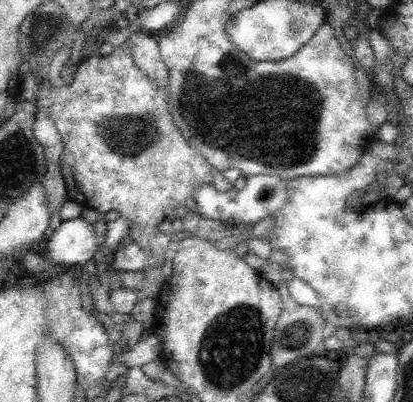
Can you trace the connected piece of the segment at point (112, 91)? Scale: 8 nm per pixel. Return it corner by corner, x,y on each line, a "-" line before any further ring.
132,36
121,46
115,47
114,51
109,55
102,56
99,51
93,51
88,58
83,59
75,68
70,69
74,78
73,82
69,83
69,85
66,84
62,87
53,88
48,78
45,78
39,83
33,101
36,105
37,112
47,112
49,118
55,123
61,134
63,140
63,151
60,157
61,173
63,174
63,179
65,179
66,197
69,197
68,201
78,203
82,208
94,209
101,213
109,214
110,216
115,214
122,215
130,221
130,225
138,223
143,227
144,236
153,232
161,221
167,219
177,205
183,205
188,197
192,197
197,185
203,185
203,183
211,184
211,181
213,181
213,168
206,158
197,152
189,141
181,136
179,128
174,124
168,93
165,90
161,90
157,86
157,82
151,80
146,73
143,73
135,65
134,59
132,58
131,44

